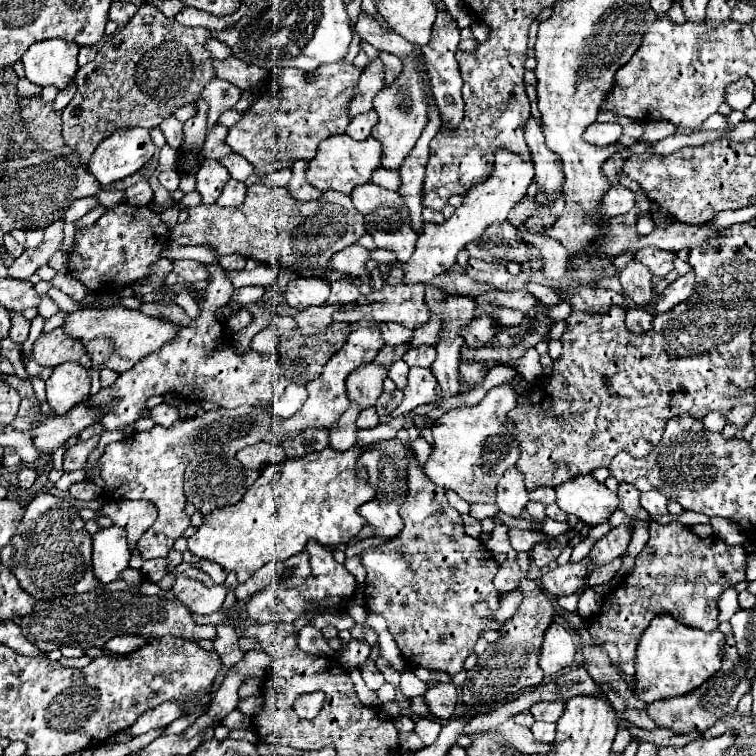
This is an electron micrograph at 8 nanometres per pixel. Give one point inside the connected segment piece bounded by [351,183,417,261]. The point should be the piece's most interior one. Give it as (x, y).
(386, 217)

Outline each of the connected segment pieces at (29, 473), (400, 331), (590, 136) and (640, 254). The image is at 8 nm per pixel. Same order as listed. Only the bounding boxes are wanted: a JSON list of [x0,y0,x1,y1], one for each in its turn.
[[17,467,37,489],[379,323,413,347],[583,123,623,147],[635,247,675,277]]

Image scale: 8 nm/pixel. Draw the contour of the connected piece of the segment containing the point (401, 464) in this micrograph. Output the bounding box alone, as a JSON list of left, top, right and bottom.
[359,437,407,539]

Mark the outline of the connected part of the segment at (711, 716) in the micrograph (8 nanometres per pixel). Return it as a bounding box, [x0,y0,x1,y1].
[647,635,751,733]

